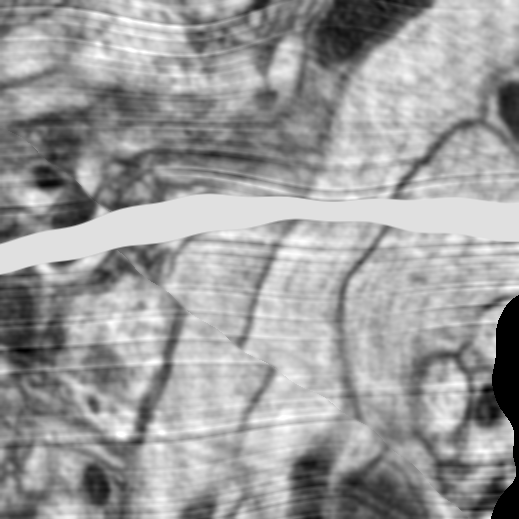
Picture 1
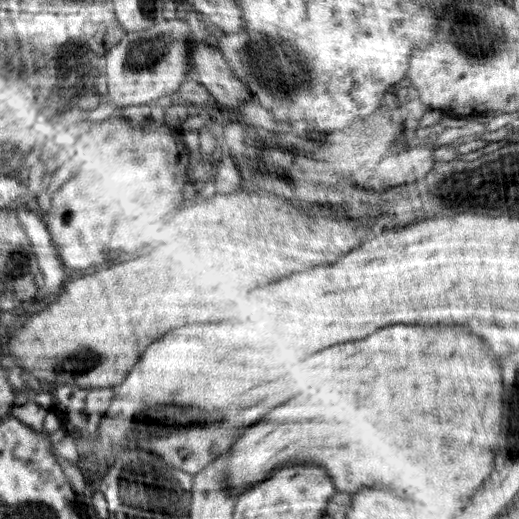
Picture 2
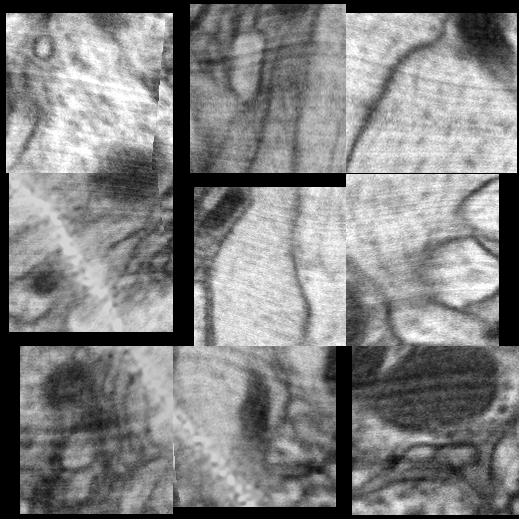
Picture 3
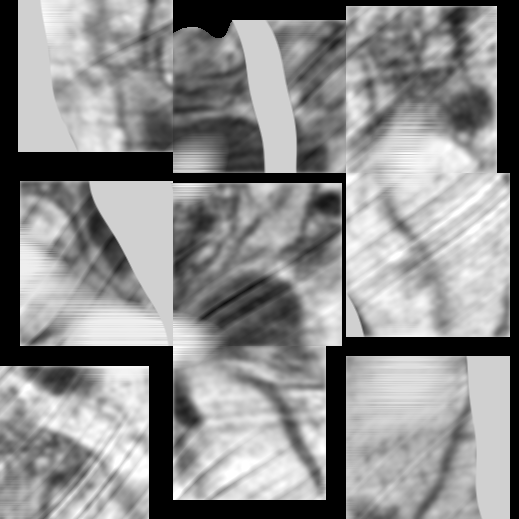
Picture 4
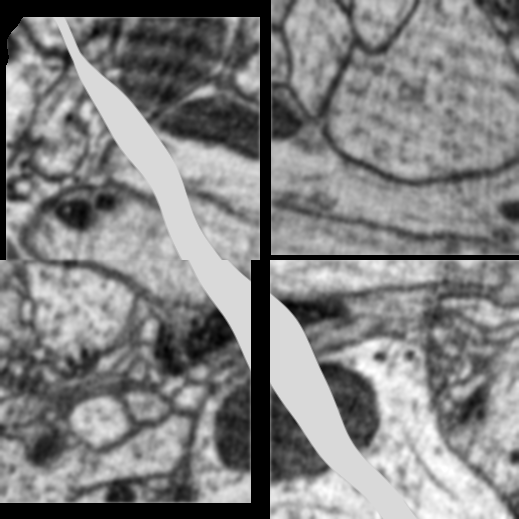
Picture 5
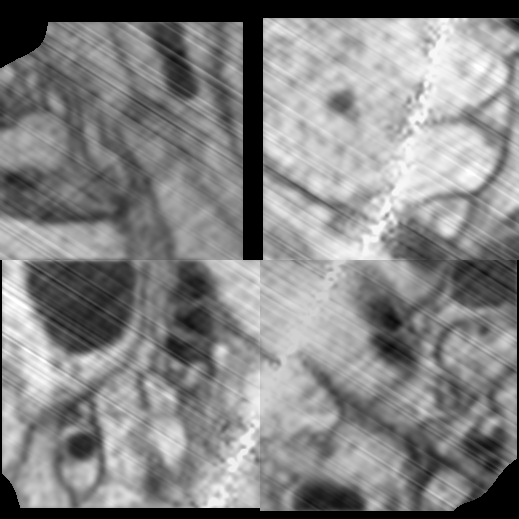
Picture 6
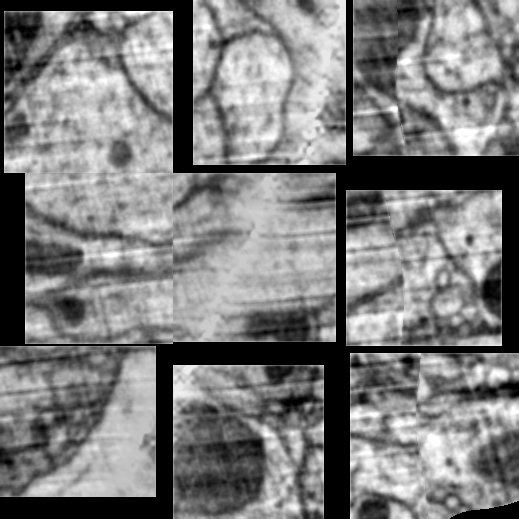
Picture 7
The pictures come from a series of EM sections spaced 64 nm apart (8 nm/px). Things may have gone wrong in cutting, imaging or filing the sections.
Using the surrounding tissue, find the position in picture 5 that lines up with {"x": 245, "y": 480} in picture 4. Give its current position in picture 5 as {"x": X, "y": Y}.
{"x": 139, "y": 251}

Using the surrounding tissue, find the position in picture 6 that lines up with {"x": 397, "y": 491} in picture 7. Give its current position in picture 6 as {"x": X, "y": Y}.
{"x": 111, "y": 461}

